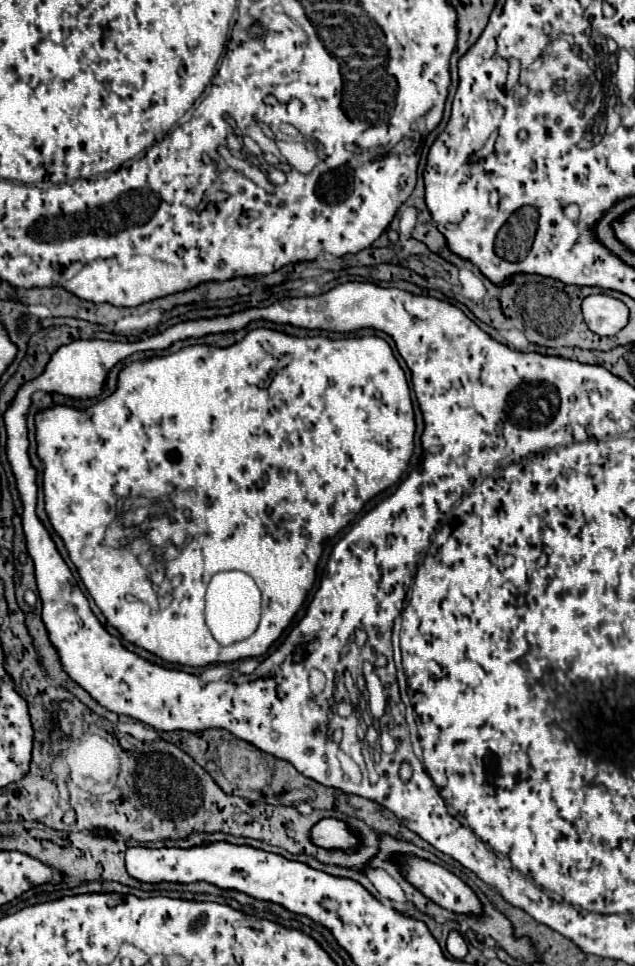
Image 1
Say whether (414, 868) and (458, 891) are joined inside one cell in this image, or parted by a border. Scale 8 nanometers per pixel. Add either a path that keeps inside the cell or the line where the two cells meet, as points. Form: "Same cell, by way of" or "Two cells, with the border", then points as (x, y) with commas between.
Same cell, by way of (445, 878)

